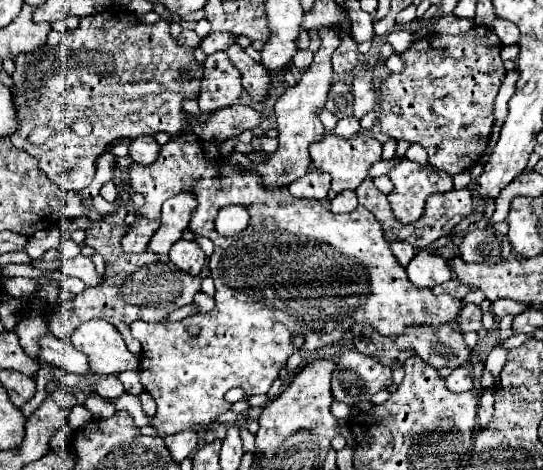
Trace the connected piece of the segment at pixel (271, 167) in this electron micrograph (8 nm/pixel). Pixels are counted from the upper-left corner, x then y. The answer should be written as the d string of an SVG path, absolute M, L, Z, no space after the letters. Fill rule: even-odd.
M331 24L331 26L319 28L319 36L321 36L321 48L315 52L313 64L305 70L305 74L301 76L297 86L287 88L285 94L275 104L275 116L277 116L277 128L279 128L279 138L277 138L279 140L279 148L277 148L277 152L269 154L267 162L259 164L259 166L253 166L249 162L249 158L245 158L239 152L231 152L229 154L233 164L243 166L243 168L253 170L253 172L259 172L259 176L263 178L265 186L289 186L297 178L305 176L309 172L309 166L311 166L309 144L311 142L319 142L325 136L325 128L323 128L323 124L319 120L319 112L325 106L329 88L331 88L333 80L335 80L333 70L331 70L331 54L341 44L339 24Z

